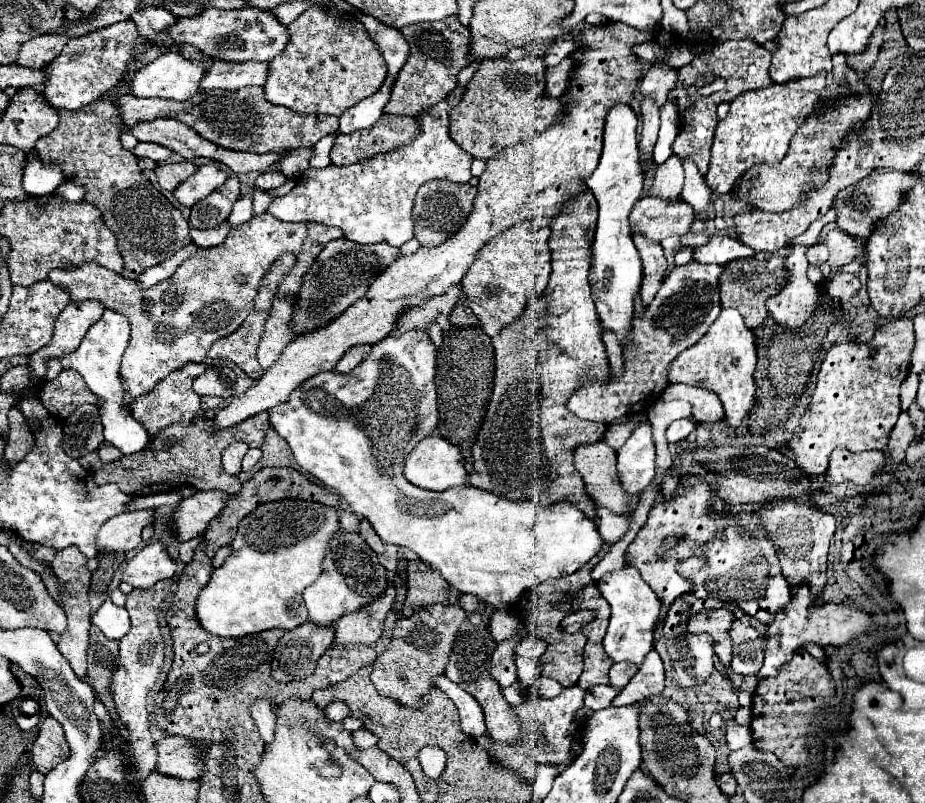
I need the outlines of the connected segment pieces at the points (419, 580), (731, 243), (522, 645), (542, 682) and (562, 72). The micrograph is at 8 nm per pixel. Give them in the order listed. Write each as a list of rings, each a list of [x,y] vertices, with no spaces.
[[[411,560],[407,564],[407,598],[403,604],[403,616],[411,616],[423,606],[449,602],[449,582],[441,578],[441,572],[423,564],[421,560]]]
[[[723,230],[711,232],[707,244],[693,248],[693,260],[701,262],[701,264],[727,264],[731,260],[747,258],[753,254],[755,252],[749,246],[731,238]]]
[[[527,636],[525,640],[521,640],[515,648],[517,656],[527,656],[527,658],[541,658],[541,654],[545,654],[547,650],[547,642],[537,638],[537,636]]]
[[[540,676],[535,684],[537,686],[537,692],[539,692],[541,696],[545,696],[545,698],[556,696],[563,688],[556,680],[544,676]]]
[[[569,58],[561,60],[557,66],[549,66],[545,70],[545,76],[547,76],[547,92],[545,96],[561,96],[569,84],[569,76],[573,74],[573,62]]]

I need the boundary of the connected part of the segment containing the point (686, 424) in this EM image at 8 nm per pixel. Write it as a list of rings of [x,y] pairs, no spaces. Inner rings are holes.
[[[689,418],[687,420],[677,420],[667,428],[667,440],[669,440],[669,444],[679,444],[693,430],[695,430],[695,422],[693,420],[689,420]]]

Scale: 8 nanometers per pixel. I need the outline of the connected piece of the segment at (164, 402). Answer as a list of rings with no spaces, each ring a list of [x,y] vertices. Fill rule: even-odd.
[[[187,364],[181,370],[171,372],[167,378],[161,380],[161,384],[157,384],[151,394],[145,394],[141,398],[137,398],[137,402],[133,402],[133,418],[137,422],[141,422],[145,426],[145,430],[153,436],[157,434],[161,428],[173,424],[173,422],[193,422],[199,406],[199,396],[193,392],[191,384],[193,380],[209,366],[205,364]]]

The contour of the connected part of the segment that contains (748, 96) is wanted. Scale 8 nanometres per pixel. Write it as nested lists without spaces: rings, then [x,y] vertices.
[[[827,74],[805,78],[805,82],[785,82],[785,86],[773,84],[765,90],[753,90],[737,96],[731,102],[729,114],[717,124],[711,162],[705,174],[707,186],[719,194],[727,194],[733,188],[735,178],[751,166],[781,162],[787,154],[791,136],[811,114],[817,98],[821,96],[825,76]]]

